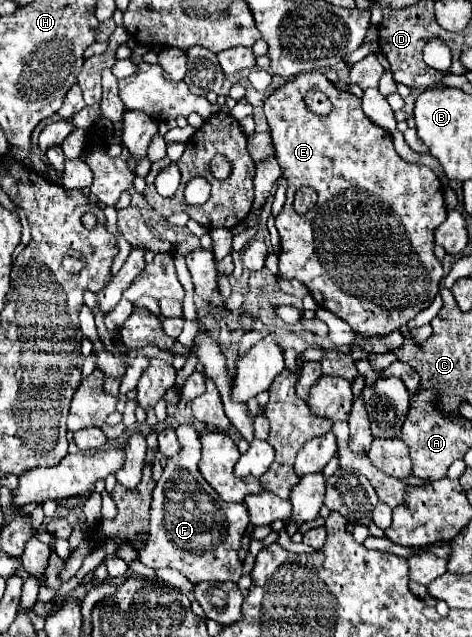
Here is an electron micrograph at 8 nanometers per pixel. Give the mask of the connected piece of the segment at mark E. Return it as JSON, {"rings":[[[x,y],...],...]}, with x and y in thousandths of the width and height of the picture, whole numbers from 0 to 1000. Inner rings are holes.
{"rings":[[[633,116],[591,135],[561,157],[561,182],[583,245],[608,283],[608,314],[583,345],[595,370],[591,436],[642,443],[680,484],[701,487],[752,521],[794,527],[845,518],[917,474],[939,436],[934,411],[917,399],[917,361],[947,342],[930,279],[905,261],[858,254],[837,239],[828,210],[773,182],[765,157],[701,132],[689,116]],[[659,138],[680,141],[697,154],[706,166],[697,179],[680,182],[655,173],[646,148]],[[638,292],[659,292],[676,305],[672,320],[642,339],[621,330],[621,308]]]}

